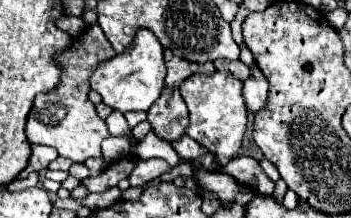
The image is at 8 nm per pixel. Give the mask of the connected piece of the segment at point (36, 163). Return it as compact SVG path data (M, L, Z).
M33 144L33 154L31 154L31 158L29 158L29 164L27 164L27 168L19 174L19 178L25 178L25 176L31 174L31 172L39 172L39 170L47 168L49 162L55 160L57 156L59 156L59 154L55 154L55 150L51 150L51 148L47 148L47 146Z

